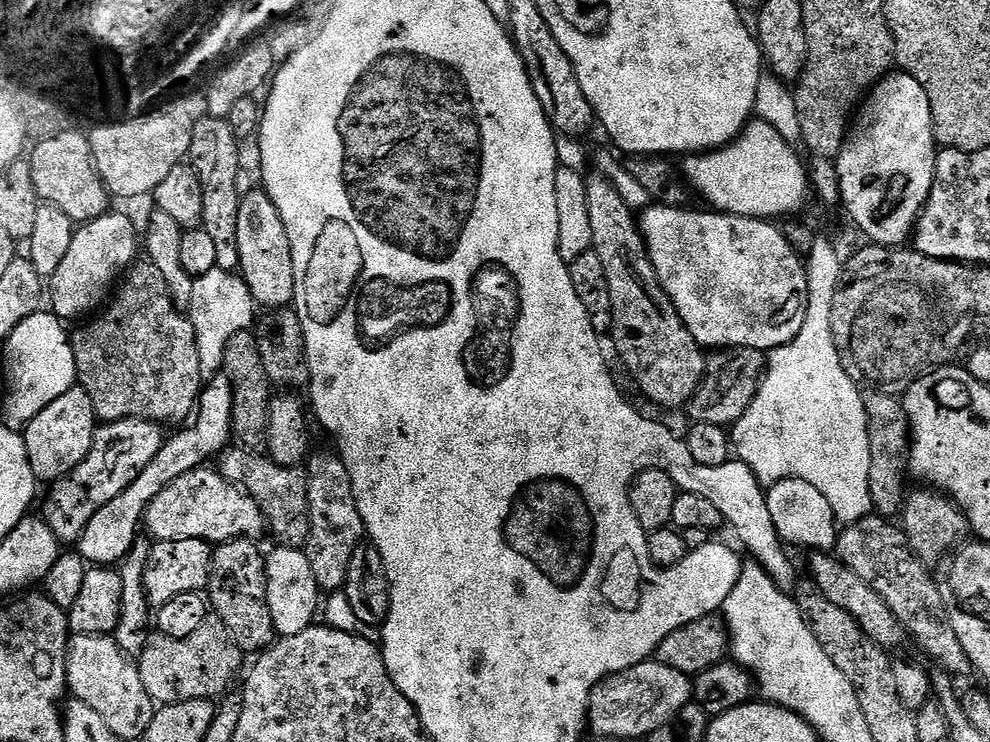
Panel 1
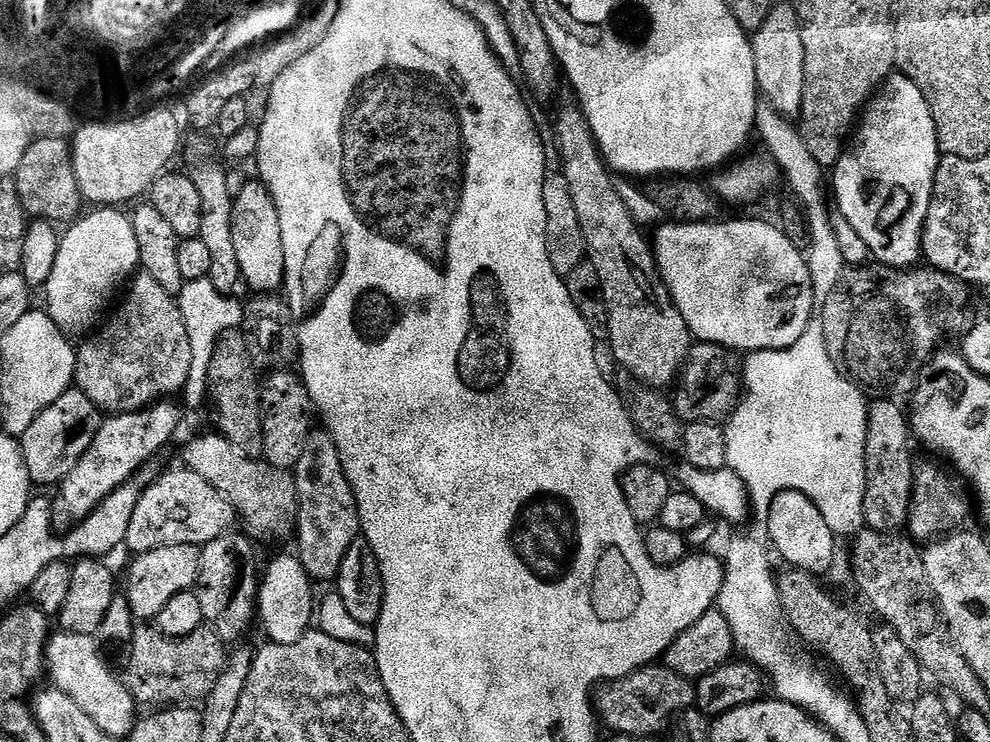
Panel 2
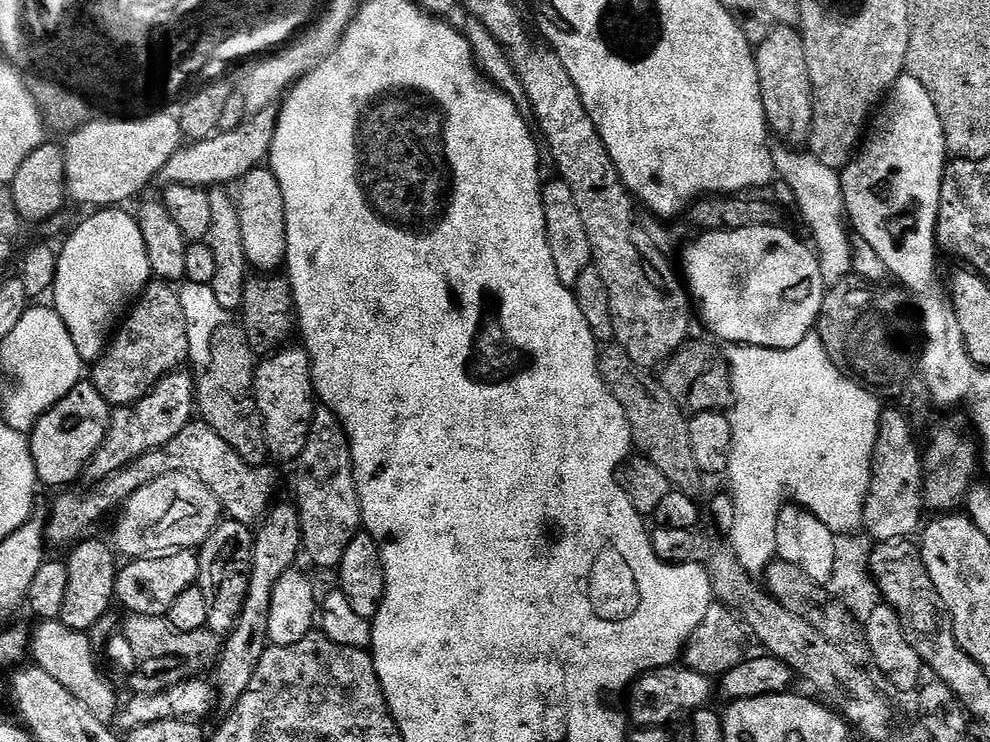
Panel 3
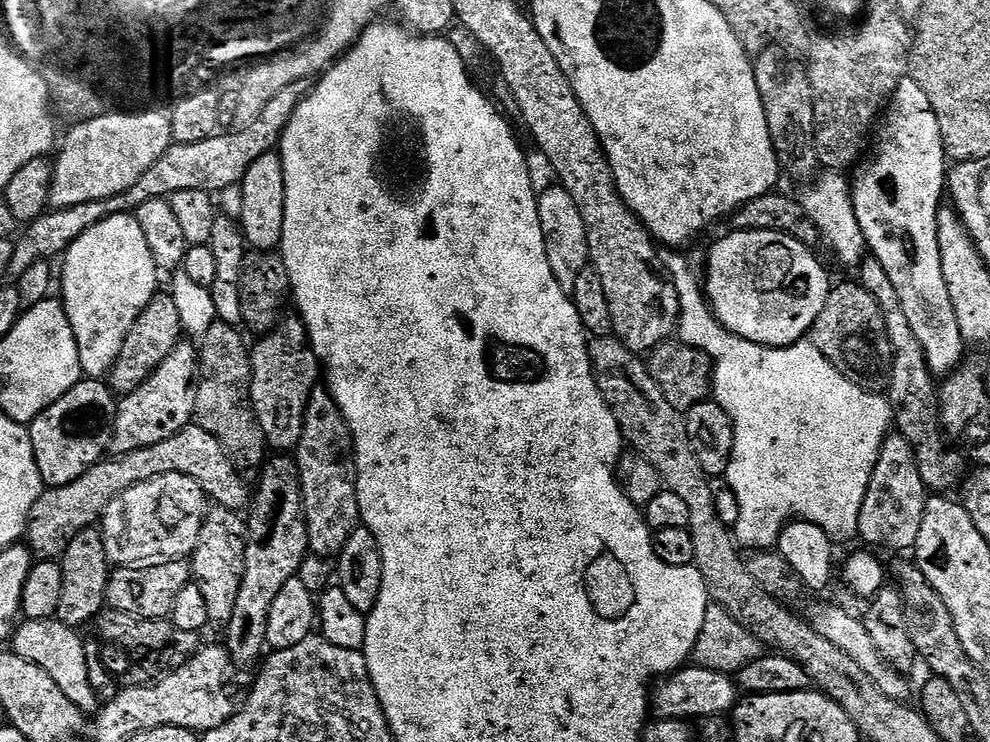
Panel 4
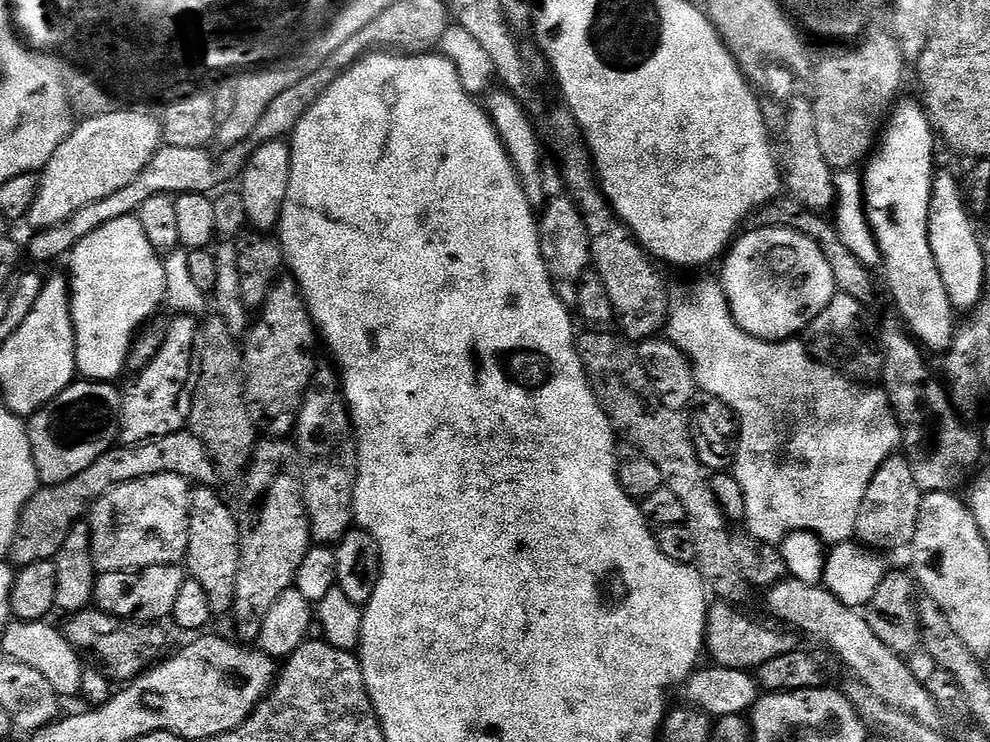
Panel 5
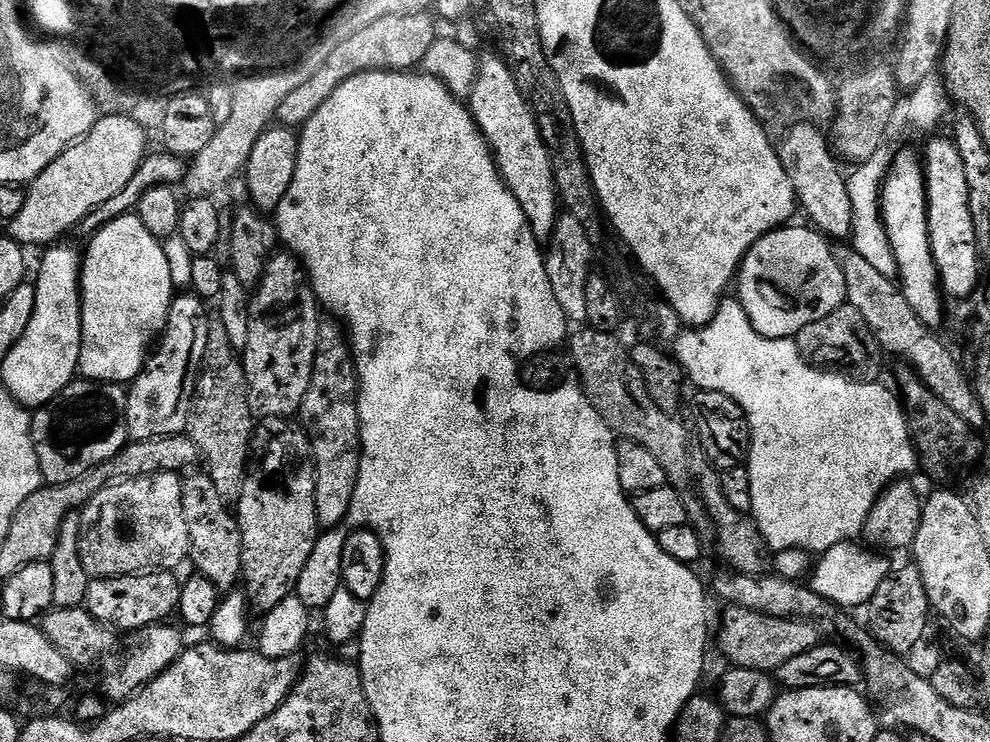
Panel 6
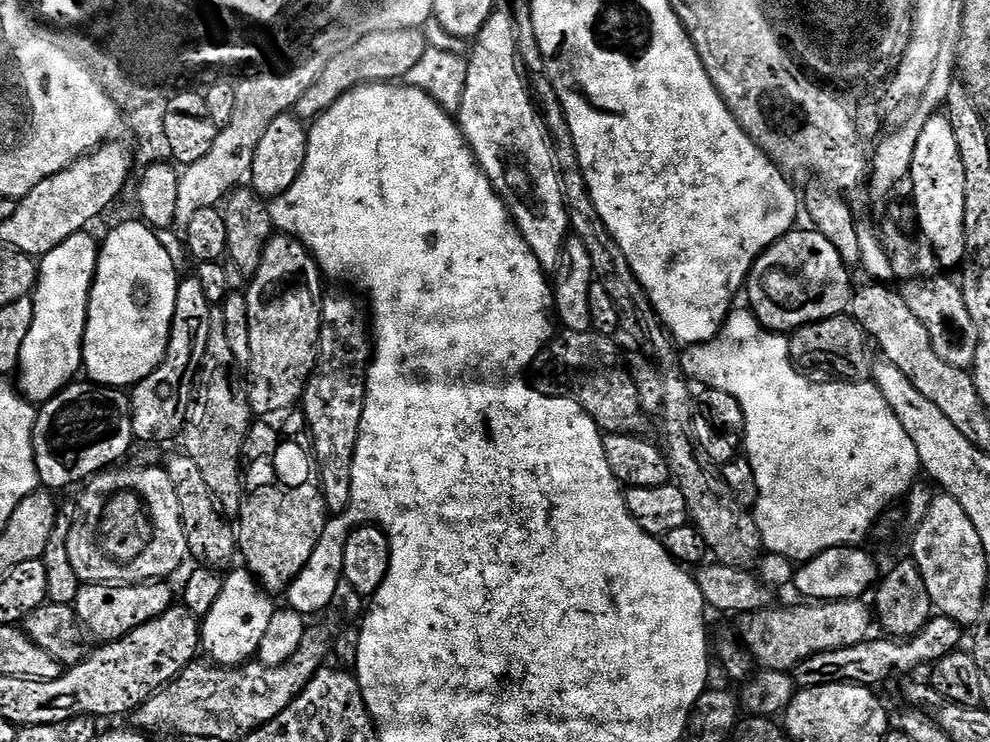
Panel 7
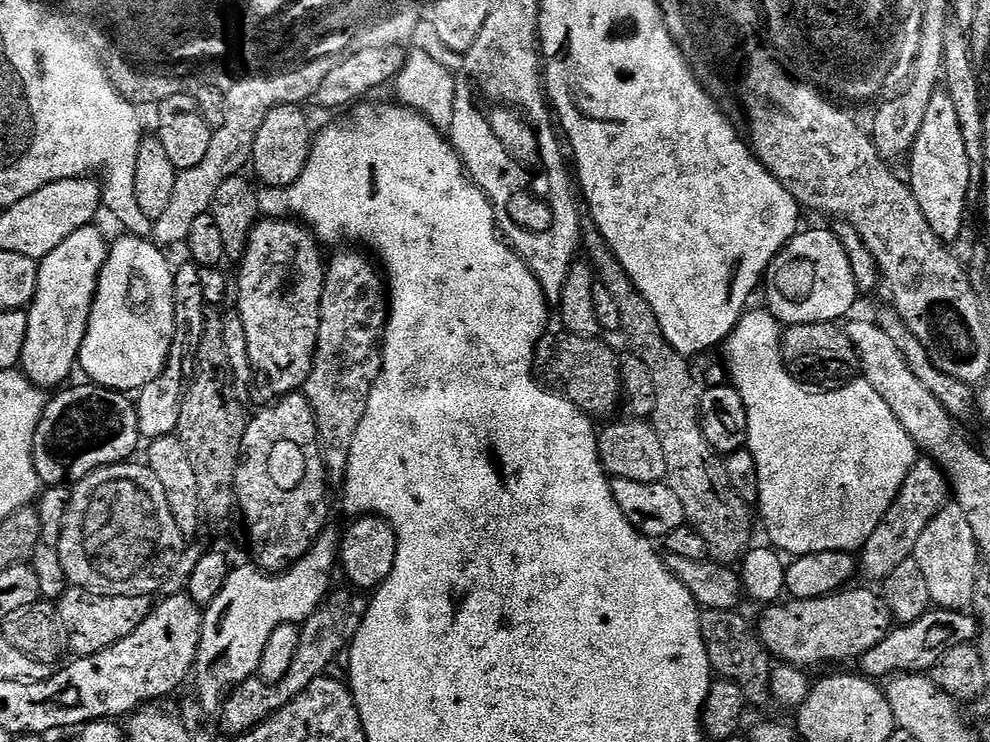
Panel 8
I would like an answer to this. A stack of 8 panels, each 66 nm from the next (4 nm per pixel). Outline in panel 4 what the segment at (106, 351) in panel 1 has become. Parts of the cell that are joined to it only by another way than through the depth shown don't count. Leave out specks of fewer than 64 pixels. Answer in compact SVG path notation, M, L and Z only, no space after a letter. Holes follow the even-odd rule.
M158 294L142 310L142 314L130 326L130 334L126 334L126 342L122 342L122 350L118 358L112 363L110 373L110 387L113 393L127 394L139 384L146 382L150 374L165 358L181 343L182 329L180 326L178 309L172 301L171 295Z

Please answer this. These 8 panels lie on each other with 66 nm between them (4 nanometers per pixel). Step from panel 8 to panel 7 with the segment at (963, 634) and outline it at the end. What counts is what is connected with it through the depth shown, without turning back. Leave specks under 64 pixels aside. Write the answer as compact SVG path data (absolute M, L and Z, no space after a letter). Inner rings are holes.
M939 614L933 615L932 619L929 620L928 625L924 627L921 632L914 634L913 636L909 636L904 639L900 638L883 638L884 640L875 640L875 638L869 638L867 640L863 640L860 644L855 644L854 646L846 646L842 650L826 650L822 654L814 654L810 658L806 658L802 663L800 663L796 668L792 669L790 675L793 680L796 682L797 689L802 688L813 688L814 686L826 686L827 684L860 684L864 688L875 689L877 687L876 684L884 684L887 682L891 676L904 676L907 677L909 674L907 672L912 672L915 668L920 668L923 664L926 666L932 666L937 660L940 660L946 655L951 654L954 651L957 651L961 647L960 644L960 632L962 632L962 626L958 622L954 622L949 616L942 616Z

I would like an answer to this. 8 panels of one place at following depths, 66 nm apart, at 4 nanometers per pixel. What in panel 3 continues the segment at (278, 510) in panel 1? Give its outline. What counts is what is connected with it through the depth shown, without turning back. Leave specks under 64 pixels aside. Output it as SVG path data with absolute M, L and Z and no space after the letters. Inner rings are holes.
M187 424L177 436L166 442L166 446L142 454L122 470L92 486L89 492L61 491L57 495L61 496L52 504L52 513L46 516L47 543L75 545L87 533L84 532L87 528L94 527L107 512L115 513L135 492L142 490L142 486L154 482L159 476L175 472L185 472L205 483L231 519L249 526L255 525L273 507L272 495L276 492L275 474L268 468L256 466L238 455L236 448L230 446L230 442L226 442L226 438L217 434L209 424Z

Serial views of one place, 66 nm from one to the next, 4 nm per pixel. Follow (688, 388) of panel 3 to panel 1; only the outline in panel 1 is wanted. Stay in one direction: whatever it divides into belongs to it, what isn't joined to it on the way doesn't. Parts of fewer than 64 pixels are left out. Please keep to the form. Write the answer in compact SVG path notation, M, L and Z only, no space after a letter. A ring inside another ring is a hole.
M725 348L707 357L704 377L692 401L686 406L692 424L713 424L719 428L735 425L746 414L766 368L766 356L759 348Z

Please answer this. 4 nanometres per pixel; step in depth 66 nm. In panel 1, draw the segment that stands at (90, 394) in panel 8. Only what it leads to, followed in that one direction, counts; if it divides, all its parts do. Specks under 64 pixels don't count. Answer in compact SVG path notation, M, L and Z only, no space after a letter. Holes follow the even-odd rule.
M74 386L62 394L62 398L54 398L54 402L50 402L50 406L33 418L22 432L28 461L37 481L55 482L70 475L87 458L92 441L96 439L97 427L96 411L83 388Z

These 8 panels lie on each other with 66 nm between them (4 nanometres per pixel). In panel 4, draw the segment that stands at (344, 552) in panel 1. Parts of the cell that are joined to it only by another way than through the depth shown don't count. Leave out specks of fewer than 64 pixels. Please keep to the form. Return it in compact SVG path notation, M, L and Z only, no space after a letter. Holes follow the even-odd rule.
M327 387L312 389L308 409L304 412L304 433L296 443L294 455L296 472L300 475L298 495L304 510L311 555L316 558L335 557L358 527L358 509L352 432Z

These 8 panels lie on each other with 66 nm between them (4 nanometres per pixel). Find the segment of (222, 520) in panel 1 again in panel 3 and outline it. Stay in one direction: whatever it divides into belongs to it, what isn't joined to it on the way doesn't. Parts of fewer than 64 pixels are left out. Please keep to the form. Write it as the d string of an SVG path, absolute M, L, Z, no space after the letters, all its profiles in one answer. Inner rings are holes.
M185 472L159 476L154 482L142 486L142 490L135 492L115 517L117 518L115 551L124 558L143 558L175 552L182 548L198 548L208 540L209 534L221 523L223 512L217 496L200 479Z

